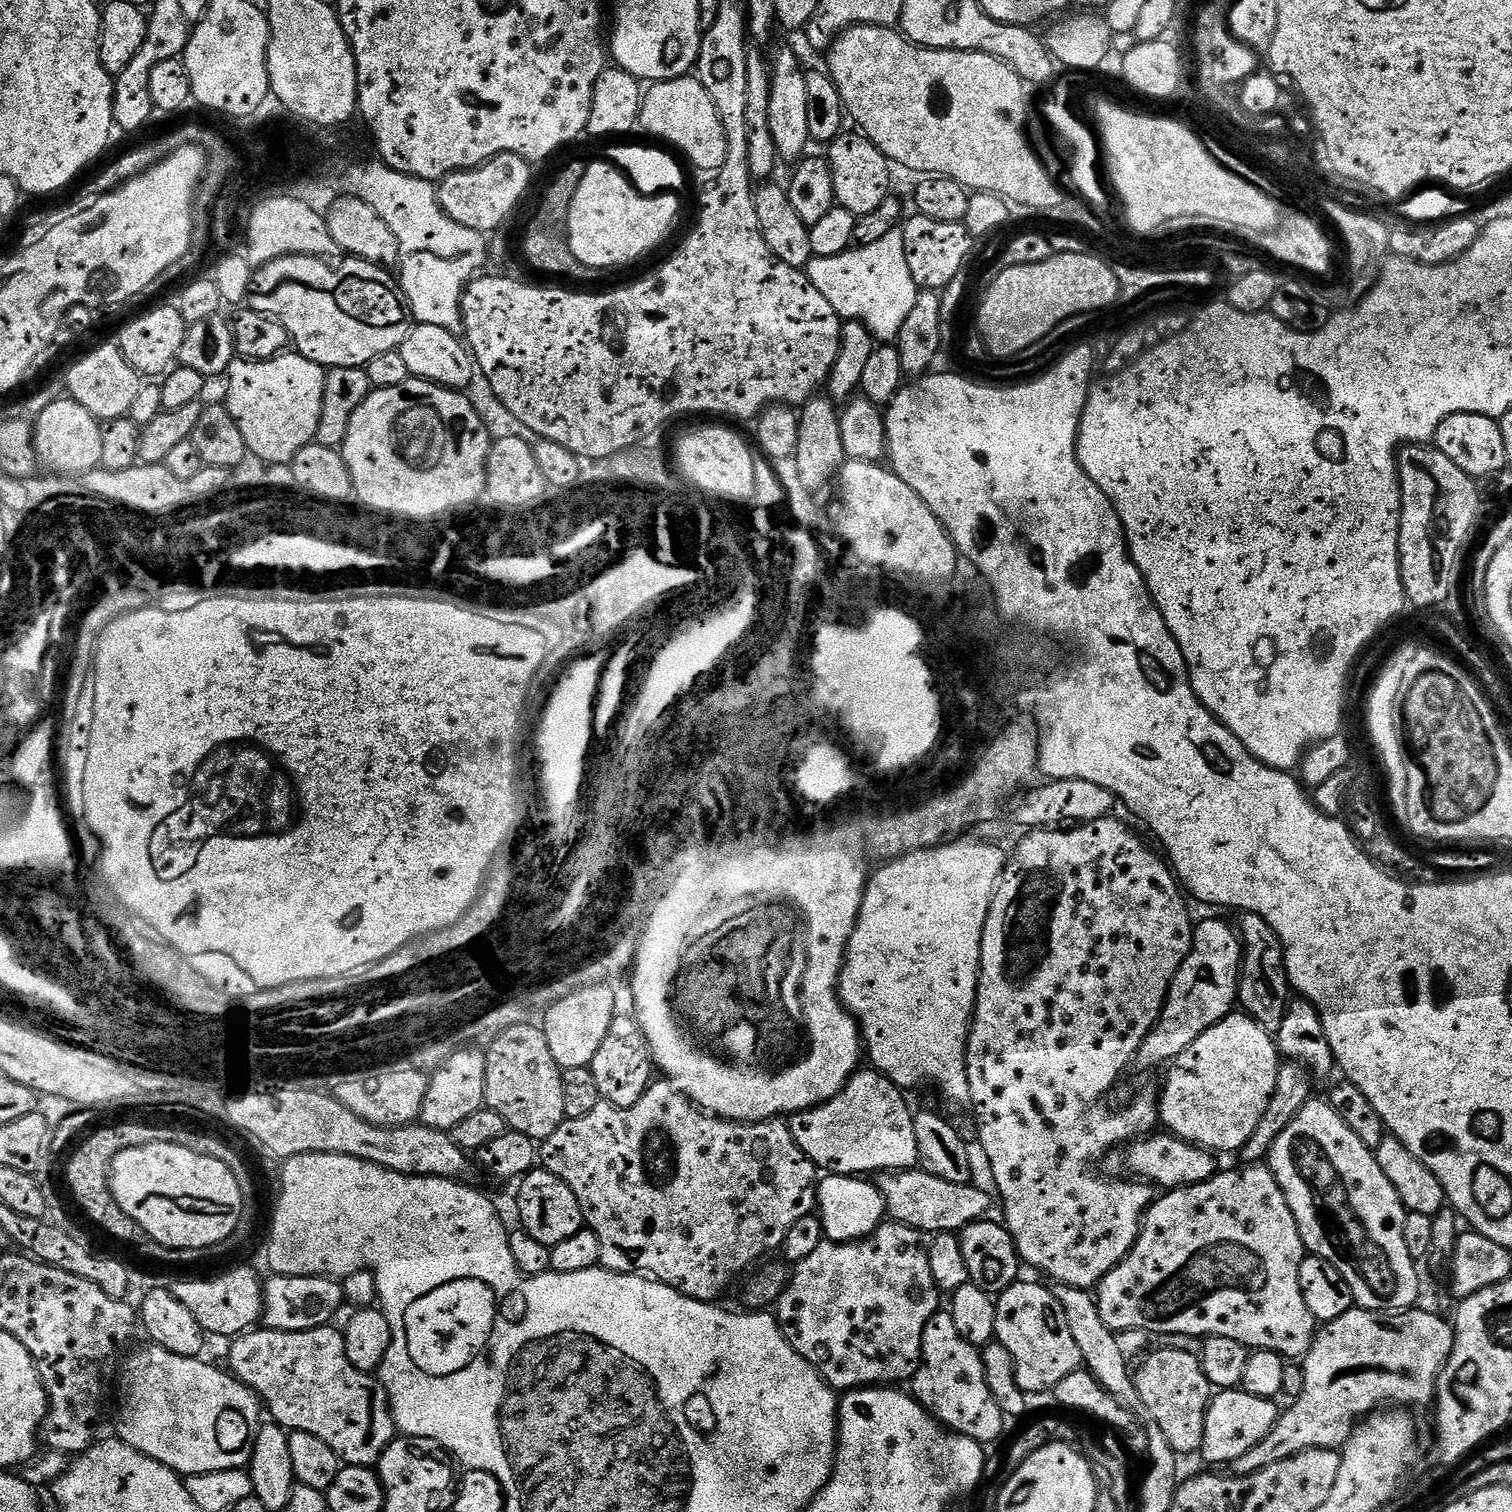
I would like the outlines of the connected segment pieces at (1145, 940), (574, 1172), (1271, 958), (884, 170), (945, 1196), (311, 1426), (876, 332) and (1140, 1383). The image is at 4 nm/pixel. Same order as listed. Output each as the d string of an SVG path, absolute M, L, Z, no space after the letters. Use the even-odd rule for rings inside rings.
M1111 815L1101 820L1090 822L1089 824L1069 827L1067 830L1032 830L1025 835L1028 837L1017 846L1016 853L1013 856L1011 853L1003 877L996 886L996 895L992 897L992 905L988 911L988 918L986 926L984 927L982 954L980 955L980 984L976 988L976 1011L972 1013L972 1026L968 1029L968 1081L970 1082L970 1094L972 1095L970 1104L971 1107L976 1107L976 1128L980 1131L980 1144L984 1147L985 1158L992 1163L992 1176L996 1179L996 1188L1000 1191L1001 1198L1004 1199L1005 1212L1004 1217L1002 1217L1003 1223L1006 1225L1008 1233L1014 1238L1016 1249L1020 1251L1020 1259L1027 1267L1029 1264L1030 1267L1037 1268L1040 1272L1045 1272L1050 1278L1049 1281L1058 1284L1069 1284L1075 1288L1086 1288L1089 1290L1095 1289L1100 1281L1104 1279L1104 1275L1110 1270L1114 1270L1128 1257L1128 1252L1136 1245L1136 1239L1140 1237L1144 1214L1152 1207L1152 1201L1154 1199L1153 1185L1147 1182L1137 1182L1132 1178L1127 1178L1128 1180L1099 1180L1096 1177L1096 1163L1111 1148L1116 1148L1119 1144L1121 1146L1127 1145L1133 1140L1138 1140L1155 1133L1158 1128L1158 1121L1162 1116L1161 1109L1158 1107L1157 1097L1155 1100L1152 1096L1140 1096L1129 1108L1124 1108L1121 1112L1111 1112L1100 1099L1119 1082L1120 1075L1128 1067L1133 1067L1136 1052L1139 1051L1146 1037L1152 1032L1152 1027L1155 1026L1156 1019L1160 1017L1160 1012L1164 1009L1164 1000L1168 997L1168 988L1172 984L1172 979L1178 974L1182 962L1190 954L1190 950L1192 949L1192 933L1194 931L1194 919L1192 920L1191 914L1188 913L1188 904L1184 901L1185 893L1182 891L1181 885L1177 881L1176 873L1172 871L1169 861L1159 851L1156 853L1154 849L1147 848L1122 821L1116 819L1117 817L1115 815Z
M657 1079L629 1108L619 1108L613 1104L601 1103L594 1106L594 1111L583 1118L564 1119L562 1126L550 1134L540 1144L540 1164L550 1174L558 1174L570 1190L574 1190L574 1198L578 1198L578 1206L582 1206L584 1223L598 1234L598 1242L602 1242L600 1264L609 1272L625 1274L643 1274L655 1278L661 1284L678 1290L684 1296L705 1302L719 1301L719 1296L743 1274L747 1268L755 1269L761 1262L767 1261L771 1252L779 1253L786 1242L786 1233L790 1226L798 1222L798 1218L813 1215L817 1207L818 1169L802 1149L794 1142L791 1127L783 1119L759 1120L756 1124L741 1124L739 1120L721 1120L688 1099L671 1080Z
M1245 912L1239 917L1238 932L1244 945L1244 963L1240 970L1240 995L1238 1004L1252 1019L1258 1021L1267 1032L1280 1031L1282 1022L1288 1013L1290 1003L1290 985L1288 967L1284 961L1284 947L1278 934L1262 918L1253 912ZM1244 1007L1244 1008L1243 1008Z
M845 131L827 145L826 159L832 168L837 205L861 218L872 211L877 211L882 206L882 202L886 202L893 191L892 171L894 168L882 154L882 150L878 150L878 146L874 146L867 136L851 131Z
M901 1170L881 1175L878 1187L887 1204L887 1215L895 1223L917 1228L925 1234L956 1234L967 1224L985 1219L991 1213L988 1212L992 1208L991 1198L976 1188L975 1183L946 1182L923 1170Z
M261 1327L259 1330L249 1330L235 1337L231 1344L232 1349L228 1352L229 1365L227 1364L231 1375L242 1381L260 1397L261 1401L266 1405L267 1415L269 1412L272 1415L271 1419L276 1424L285 1430L305 1432L306 1434L314 1434L314 1438L322 1438L322 1442L326 1442L326 1446L330 1446L330 1450L334 1450L334 1454L338 1454L345 1465L357 1464L363 1468L379 1465L380 1455L383 1454L397 1435L396 1423L392 1417L392 1407L388 1404L388 1391L385 1390L383 1383L379 1379L375 1380L377 1377L373 1373L358 1370L352 1365L350 1358L346 1358L346 1342L344 1341L343 1331L339 1327L315 1328L305 1332L274 1332L270 1328Z
M900 230L886 234L872 245L853 246L837 256L813 256L806 271L818 294L834 306L841 321L860 320L880 342L892 342L899 337L906 318L910 318L910 310L916 305L918 289L906 262L906 242Z
M1161 1346L1157 1347L1156 1350L1157 1352L1152 1352L1145 1358L1140 1372L1138 1368L1134 1376L1143 1411L1148 1411L1147 1415L1150 1419L1158 1422L1158 1426L1162 1426L1162 1434L1166 1434L1166 1442L1170 1442L1170 1446L1177 1454L1184 1457L1190 1455L1191 1452L1193 1454L1199 1453L1204 1431L1206 1430L1208 1405L1211 1404L1214 1395L1212 1384L1204 1373L1201 1357L1194 1353Z

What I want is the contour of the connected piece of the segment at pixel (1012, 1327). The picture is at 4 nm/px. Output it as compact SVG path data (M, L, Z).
M1017 1282L999 1293L996 1300L995 1339L1014 1357L1018 1384L1023 1392L1051 1393L1072 1372L1081 1367L1078 1342L1070 1330L1062 1302L1054 1298L1051 1287Z

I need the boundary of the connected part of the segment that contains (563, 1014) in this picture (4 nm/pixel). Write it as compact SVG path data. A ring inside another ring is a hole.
M608 984L583 988L543 1013L546 1042L550 1042L550 1054L554 1054L554 1062L558 1062L560 1069L589 1067L594 1054L598 1054L598 1046L602 1046L602 1038L606 1038L610 1022L618 1015L616 996L610 989Z

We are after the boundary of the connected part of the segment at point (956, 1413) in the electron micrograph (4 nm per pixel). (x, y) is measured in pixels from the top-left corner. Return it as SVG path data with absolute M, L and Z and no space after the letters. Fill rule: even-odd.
M951 1311L936 1312L926 1322L920 1351L922 1363L914 1377L914 1395L945 1428L989 1446L1003 1434L1006 1417L998 1402L994 1402L994 1394L990 1394L980 1353L977 1345L958 1334Z

